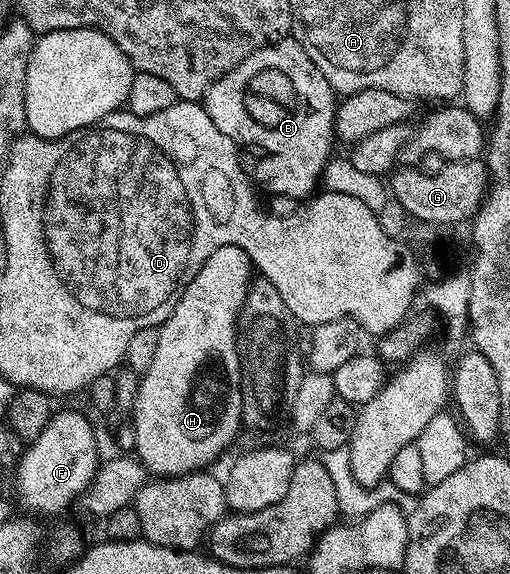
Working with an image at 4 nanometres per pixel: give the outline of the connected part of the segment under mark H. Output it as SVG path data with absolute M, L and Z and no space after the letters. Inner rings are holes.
M230 245L229 247L217 247L209 259L205 259L205 267L193 275L193 279L185 287L173 315L158 326L159 338L157 339L157 352L153 355L153 363L149 363L147 370L139 378L139 390L137 391L135 408L133 410L133 424L135 427L134 456L140 465L147 470L148 474L156 478L181 477L184 473L194 473L208 468L210 461L215 461L231 445L231 440L238 435L243 425L243 404L241 403L241 387L239 386L239 352L235 342L235 324L239 318L241 307L245 303L247 286L253 280L253 266L249 255L241 247Z

